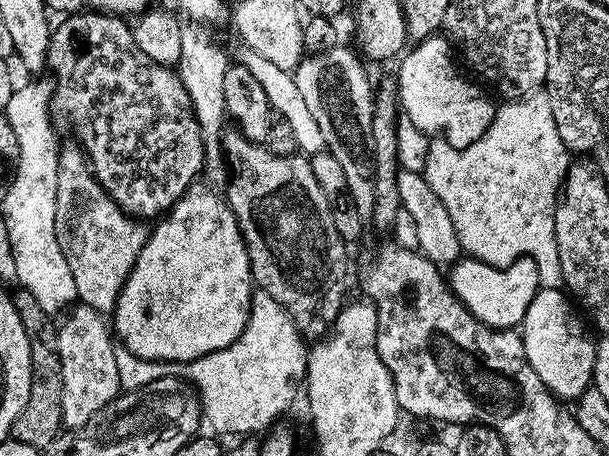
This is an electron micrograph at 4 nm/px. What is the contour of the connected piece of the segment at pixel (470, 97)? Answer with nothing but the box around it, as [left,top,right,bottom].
[394,37,498,147]

